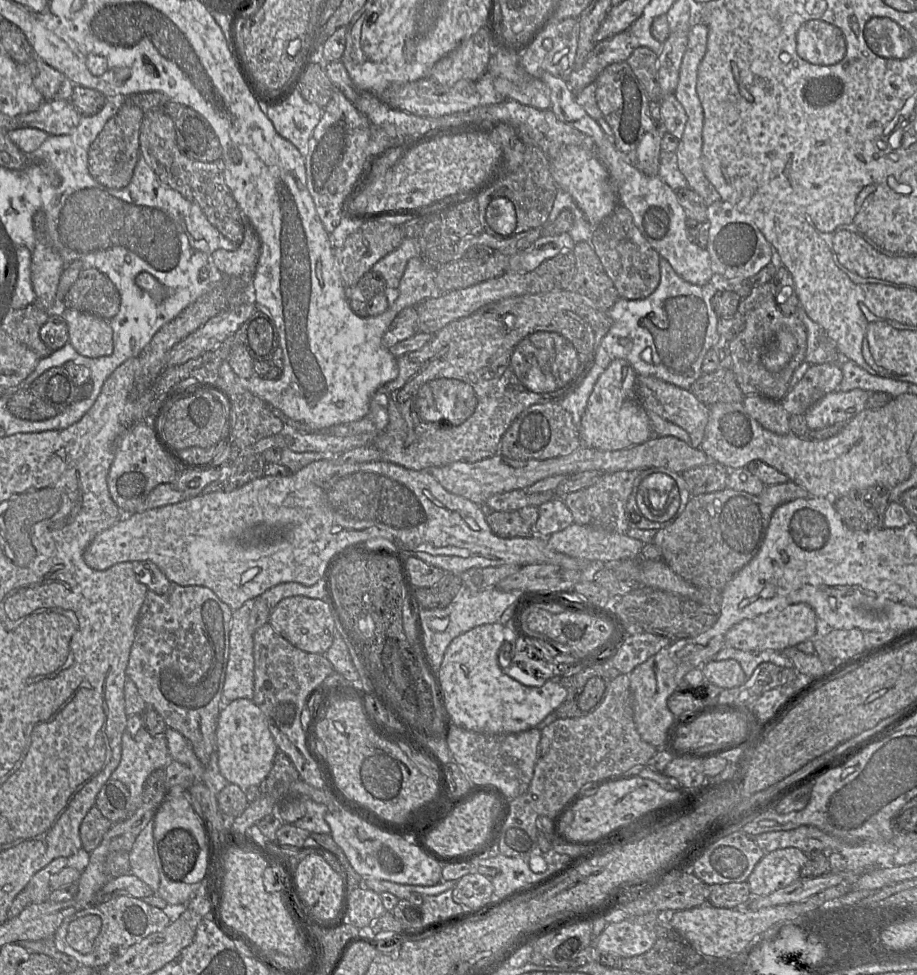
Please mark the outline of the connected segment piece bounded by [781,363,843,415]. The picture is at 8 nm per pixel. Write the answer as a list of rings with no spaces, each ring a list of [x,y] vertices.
[[[838,363],[810,365],[800,382],[782,399],[782,406],[789,415],[804,415],[823,397],[838,390],[842,379]]]

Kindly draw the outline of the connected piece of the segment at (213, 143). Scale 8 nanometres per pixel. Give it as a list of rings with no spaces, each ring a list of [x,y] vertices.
[[[183,108],[183,112],[175,119],[175,133],[180,152],[186,157],[201,162],[216,162],[222,155],[222,147],[209,122],[192,108]]]

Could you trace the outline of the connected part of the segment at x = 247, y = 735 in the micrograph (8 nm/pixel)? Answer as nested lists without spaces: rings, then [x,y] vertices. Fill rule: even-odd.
[[[235,699],[220,712],[216,729],[216,752],[221,775],[244,791],[260,785],[270,773],[278,747],[267,720],[253,700]]]

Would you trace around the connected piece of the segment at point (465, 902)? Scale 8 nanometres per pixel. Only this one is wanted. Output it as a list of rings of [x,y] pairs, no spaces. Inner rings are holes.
[[[470,873],[463,876],[453,888],[454,902],[462,906],[476,908],[491,901],[493,884],[479,873]]]

